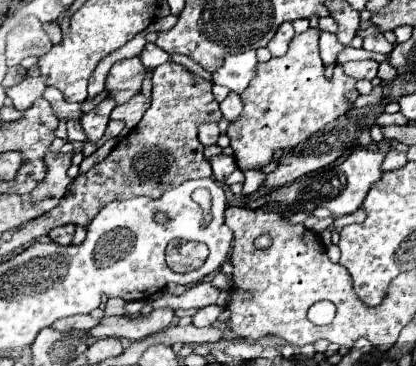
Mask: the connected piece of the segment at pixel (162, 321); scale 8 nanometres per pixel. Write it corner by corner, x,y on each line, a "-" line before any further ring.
160,308
160,310
152,310
146,316
104,316
100,320
98,326
94,326
92,330
88,330
88,338
108,338
108,336
116,336
116,338
126,338
126,340
142,340
150,334
156,334
164,328
168,328
172,324
174,312
172,308

